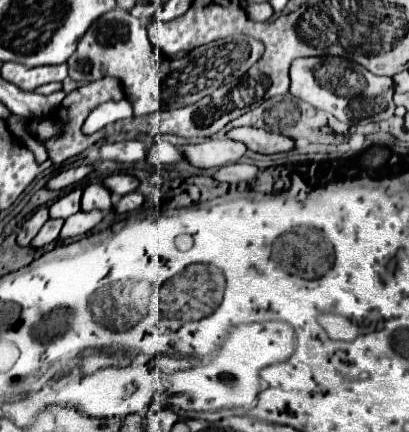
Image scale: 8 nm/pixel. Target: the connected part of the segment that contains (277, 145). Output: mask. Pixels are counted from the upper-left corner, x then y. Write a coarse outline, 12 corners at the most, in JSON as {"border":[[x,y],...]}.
{"border":[[234,128],[228,138],[260,154],[294,150],[294,140],[262,128]]}

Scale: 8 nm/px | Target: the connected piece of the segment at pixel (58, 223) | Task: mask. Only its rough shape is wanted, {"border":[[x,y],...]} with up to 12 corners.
{"border":[[48,220],[32,240],[34,248],[48,246],[60,238],[62,220]]}

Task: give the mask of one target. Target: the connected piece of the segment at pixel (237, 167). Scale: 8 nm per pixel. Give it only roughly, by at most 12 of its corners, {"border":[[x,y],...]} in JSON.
{"border":[[228,164],[218,168],[220,182],[246,182],[260,174],[252,164]]}

